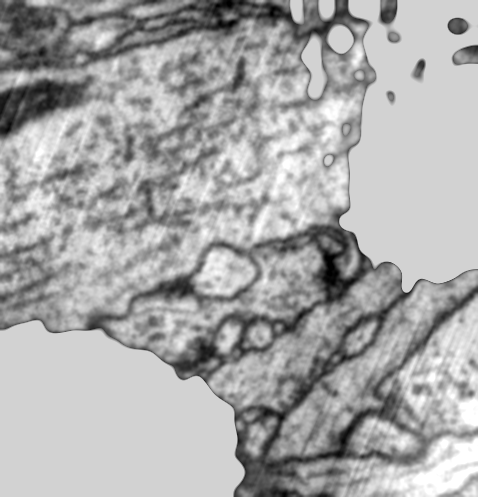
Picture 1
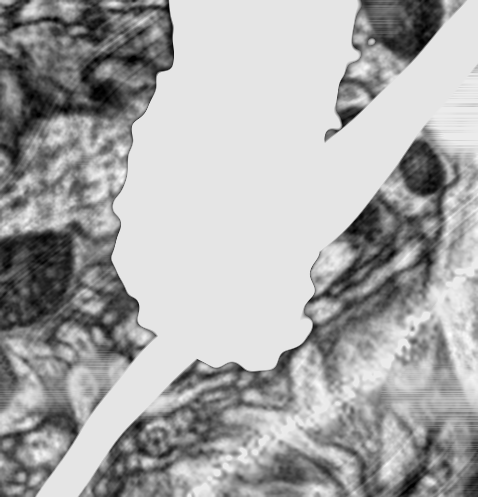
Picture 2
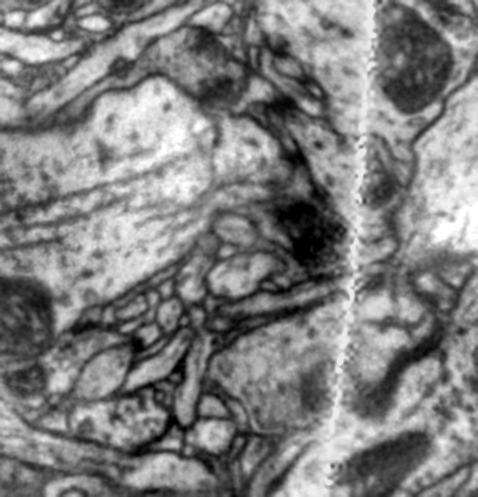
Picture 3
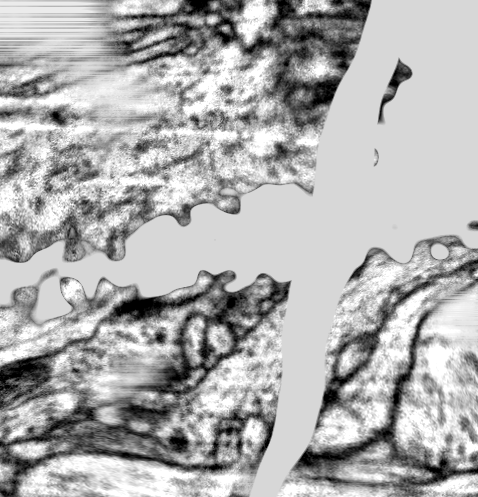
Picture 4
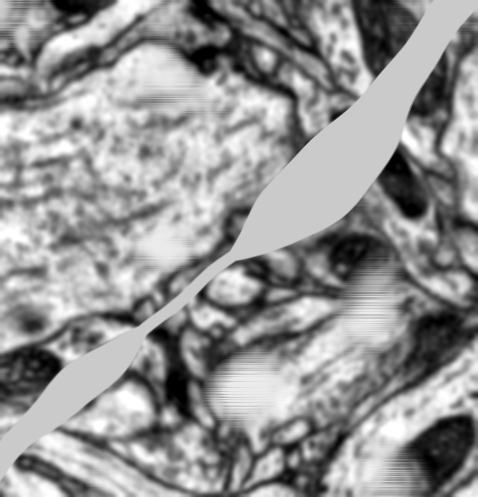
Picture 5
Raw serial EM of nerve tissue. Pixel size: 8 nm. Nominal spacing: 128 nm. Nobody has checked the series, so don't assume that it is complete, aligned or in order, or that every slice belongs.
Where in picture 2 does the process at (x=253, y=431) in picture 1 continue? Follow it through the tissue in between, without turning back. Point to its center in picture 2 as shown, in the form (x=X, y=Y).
(x=307, y=373)

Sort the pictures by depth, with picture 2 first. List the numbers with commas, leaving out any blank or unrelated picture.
2, 3, 5, 4, 1

